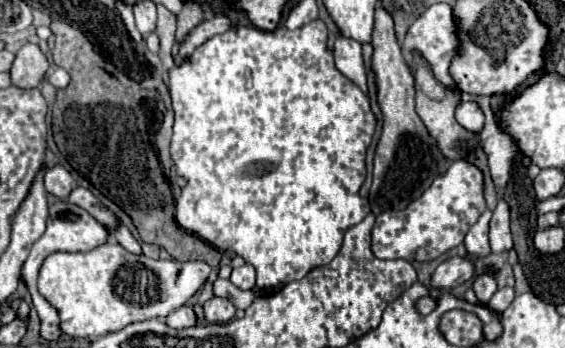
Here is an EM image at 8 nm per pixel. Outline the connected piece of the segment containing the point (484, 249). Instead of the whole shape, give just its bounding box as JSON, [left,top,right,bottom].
[465,210,492,256]

